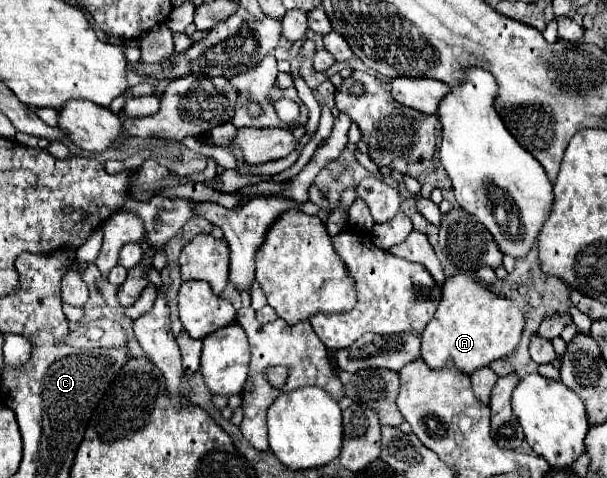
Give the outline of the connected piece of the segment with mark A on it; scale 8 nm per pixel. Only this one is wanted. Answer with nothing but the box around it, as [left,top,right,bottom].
[421,274,523,376]

